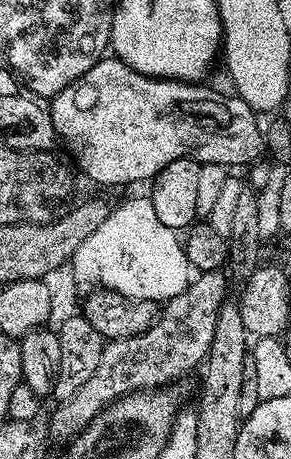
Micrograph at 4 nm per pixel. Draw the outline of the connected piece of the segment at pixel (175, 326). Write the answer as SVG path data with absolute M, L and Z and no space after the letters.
M224 270L200 272L188 285L175 297L171 297L160 308L157 320L147 329L147 333L139 333L135 337L126 339L110 339L103 349L103 357L99 357L99 369L95 369L91 381L75 393L66 403L60 404L53 415L53 420L49 423L49 431L57 439L72 440L100 413L103 407L109 403L114 403L116 399L122 399L125 395L130 395L135 391L152 391L164 388L166 385L173 385L176 379L184 377L188 371L193 371L202 366L206 361L206 355L211 349L212 338L215 336L216 319L219 317L221 304L227 299L225 294L225 281L227 275Z

